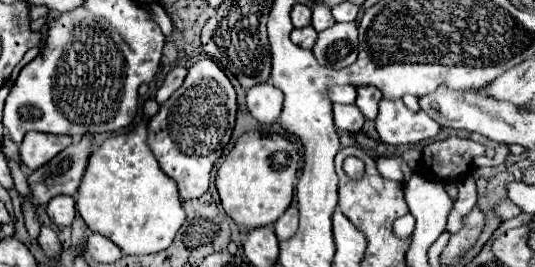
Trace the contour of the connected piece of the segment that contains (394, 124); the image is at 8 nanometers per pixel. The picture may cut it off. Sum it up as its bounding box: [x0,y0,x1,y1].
[376,100,442,146]

